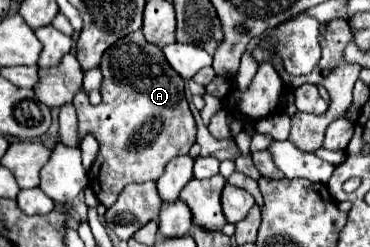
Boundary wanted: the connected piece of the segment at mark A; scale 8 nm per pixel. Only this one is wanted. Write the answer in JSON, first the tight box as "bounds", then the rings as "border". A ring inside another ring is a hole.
{"bounds":[74,30,196,208],"border":[[[142,30],[132,32],[124,38],[120,38],[108,52],[104,52],[102,62],[102,102],[98,106],[92,106],[88,98],[80,92],[80,100],[74,98],[74,108],[78,114],[78,136],[80,140],[86,134],[92,134],[98,144],[100,152],[92,168],[88,170],[88,186],[96,194],[96,198],[110,208],[118,194],[124,190],[124,186],[134,184],[134,182],[148,182],[148,180],[158,180],[166,168],[166,164],[174,156],[184,156],[188,154],[190,146],[196,140],[196,122],[192,118],[192,112],[188,108],[188,100],[184,96],[184,80],[178,76],[170,64],[164,60],[164,54],[158,46],[150,44]]]}

